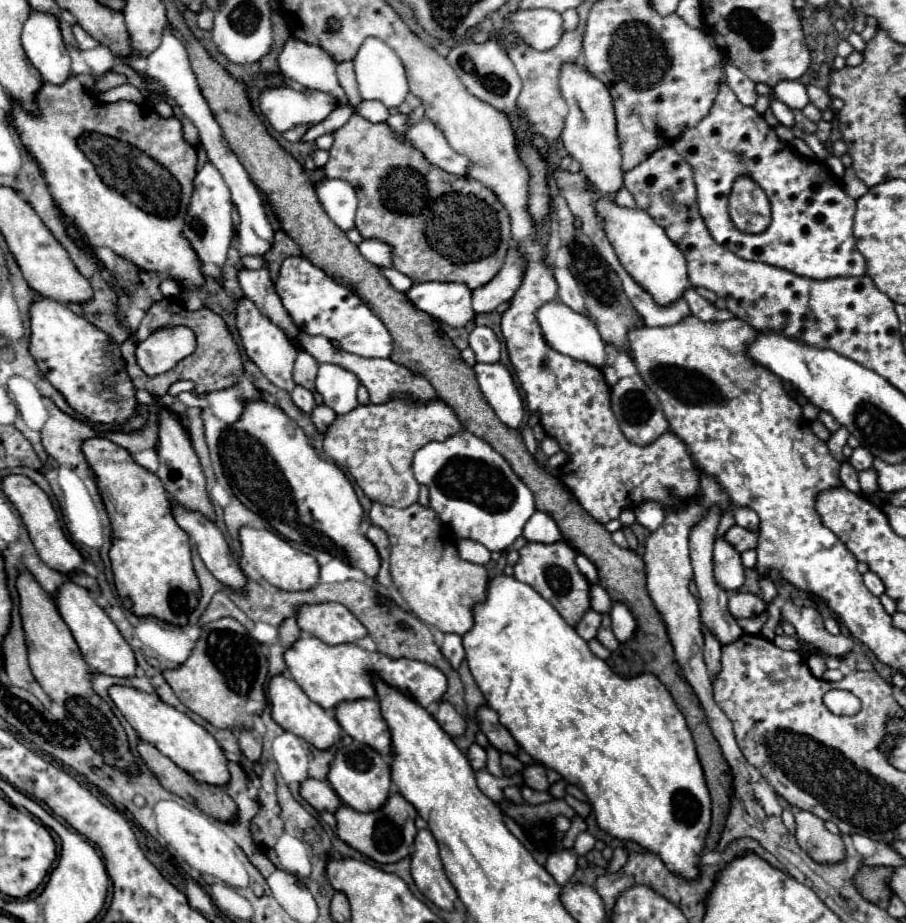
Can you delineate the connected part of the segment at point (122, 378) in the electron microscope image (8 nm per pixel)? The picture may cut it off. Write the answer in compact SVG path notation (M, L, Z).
M46 297L36 299L32 303L30 329L32 329L30 355L36 359L44 377L64 395L64 399L76 413L84 415L86 419L90 419L94 423L104 423L104 425L124 425L130 417L136 415L136 409L138 409L136 387L134 387L130 375L126 373L126 363L122 359L120 345L112 343L112 339L108 339L108 335L104 335L104 331L100 331L98 327L92 327L92 323L88 323L84 317L72 313L66 305L46 299Z

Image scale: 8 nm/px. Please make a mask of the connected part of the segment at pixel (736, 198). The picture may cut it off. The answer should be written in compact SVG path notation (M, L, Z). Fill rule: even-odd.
M742 175L732 185L730 217L744 233L762 233L770 225L770 201L764 189L748 175Z

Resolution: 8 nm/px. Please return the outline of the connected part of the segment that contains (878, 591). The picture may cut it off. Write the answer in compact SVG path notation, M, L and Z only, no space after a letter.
M868 571L868 573L864 575L864 585L866 585L874 595L882 595L882 593L884 593L884 583L882 583L880 577L878 577L876 573L872 573L872 571Z

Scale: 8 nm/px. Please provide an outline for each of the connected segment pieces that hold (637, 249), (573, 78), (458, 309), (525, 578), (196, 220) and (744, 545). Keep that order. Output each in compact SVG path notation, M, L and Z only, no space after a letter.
M598 197L594 207L596 213L602 217L608 241L612 243L622 267L632 275L632 279L642 285L660 305L670 305L680 299L682 293L690 287L686 259L682 251L668 239L664 229L646 211L640 211L636 207L620 207L608 197Z
M564 63L560 69L560 89L568 103L568 115L560 135L566 151L580 161L586 179L596 187L600 195L616 193L622 187L622 167L616 117L608 87L604 87L604 83L600 83L594 75L588 75L580 63Z
M416 283L408 295L412 295L420 311L450 327L460 329L476 317L472 309L472 289L464 283Z
M566 541L556 543L526 543L520 549L520 561L514 565L514 577L536 589L552 607L564 617L568 625L576 625L578 619L590 609L588 579L580 573L576 565L576 551Z
M208 161L204 163L204 167L198 171L198 175L194 179L194 193L190 199L190 211L186 215L184 237L192 243L192 247L198 253L202 263L216 263L218 267L224 265L230 241L234 237L232 199L230 199L230 191L226 187L222 175Z
M734 525L730 531L726 531L724 535L740 553L746 551L746 549L756 549L756 543L758 543L758 531L748 531L744 527L738 527Z

